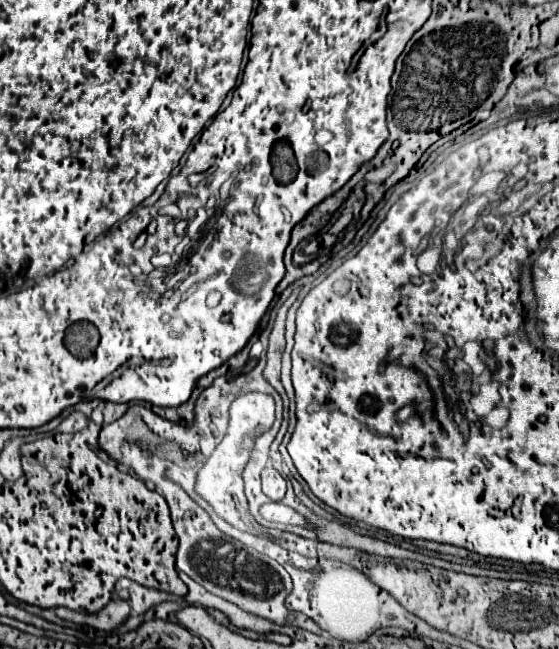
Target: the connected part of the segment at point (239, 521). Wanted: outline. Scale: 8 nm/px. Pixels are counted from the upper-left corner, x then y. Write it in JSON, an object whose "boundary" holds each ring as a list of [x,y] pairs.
{"boundary":[[[251,391],[251,393],[239,395],[231,403],[231,409],[229,409],[229,429],[227,429],[227,435],[215,447],[215,451],[211,453],[211,457],[207,459],[203,469],[199,471],[197,485],[195,485],[199,495],[205,501],[209,501],[213,505],[213,509],[225,521],[229,521],[233,527],[249,531],[253,535],[267,535],[269,531],[265,527],[261,527],[253,519],[253,515],[249,513],[247,497],[245,497],[245,491],[243,491],[243,469],[245,469],[245,465],[249,461],[251,449],[255,447],[257,437],[263,435],[265,431],[269,431],[273,421],[275,421],[275,401],[273,401],[271,395],[259,393],[259,391]]]}

